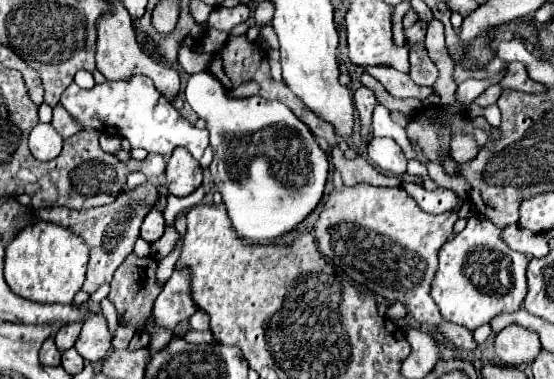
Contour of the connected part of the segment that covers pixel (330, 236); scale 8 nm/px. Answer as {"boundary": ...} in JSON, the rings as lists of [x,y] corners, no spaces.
{"boundary":[[[356,184],[328,194],[324,210],[314,224],[314,236],[320,252],[332,264],[342,266],[354,282],[390,302],[404,302],[414,320],[438,326],[458,348],[474,350],[476,342],[470,330],[446,322],[430,296],[438,250],[450,238],[459,215],[455,210],[428,214],[404,188],[374,188],[368,184]]]}

